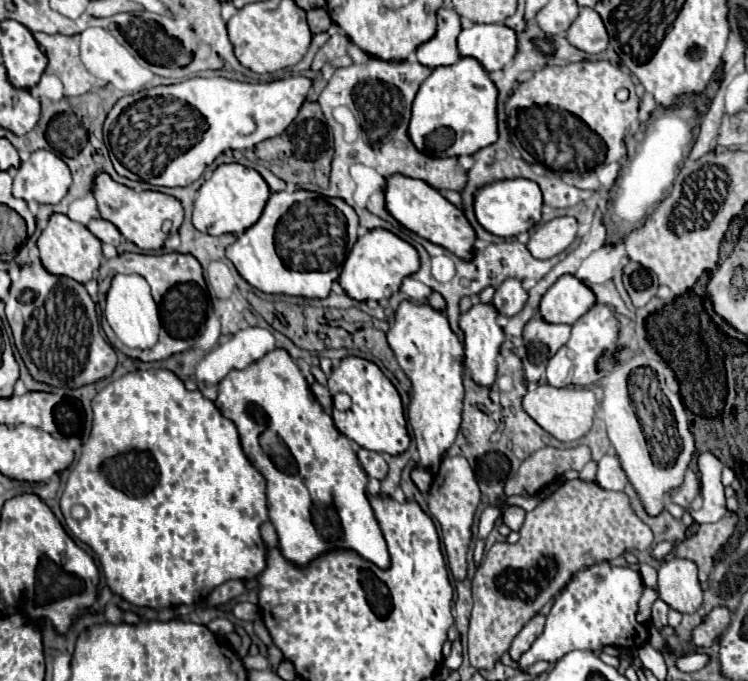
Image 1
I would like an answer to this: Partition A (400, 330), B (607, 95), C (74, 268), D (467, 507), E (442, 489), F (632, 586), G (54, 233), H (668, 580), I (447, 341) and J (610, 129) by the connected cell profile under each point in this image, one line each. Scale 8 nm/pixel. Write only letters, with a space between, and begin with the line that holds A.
A I
B J
C G
D E
F
H

